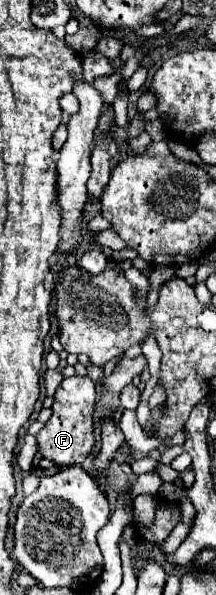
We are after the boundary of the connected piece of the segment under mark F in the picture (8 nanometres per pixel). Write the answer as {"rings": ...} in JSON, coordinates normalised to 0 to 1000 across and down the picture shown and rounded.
{"rings":[[[338,632],[301,635],[282,649],[264,652],[245,666],[245,696],[190,719],[190,726],[162,733],[181,763],[218,773],[245,773],[273,783],[347,783],[384,780],[440,753],[440,713],[431,713],[431,692],[440,692],[440,676],[449,676],[449,659],[440,659],[440,642],[412,632]]]}

